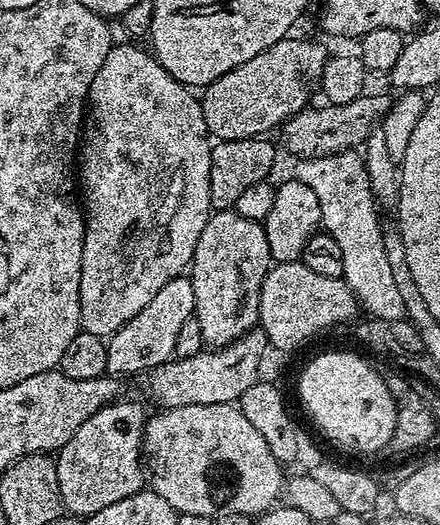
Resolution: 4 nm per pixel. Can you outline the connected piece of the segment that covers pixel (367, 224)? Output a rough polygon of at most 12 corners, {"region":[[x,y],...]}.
{"region":[[357,152],[306,158],[321,226],[366,315],[406,317]]}

